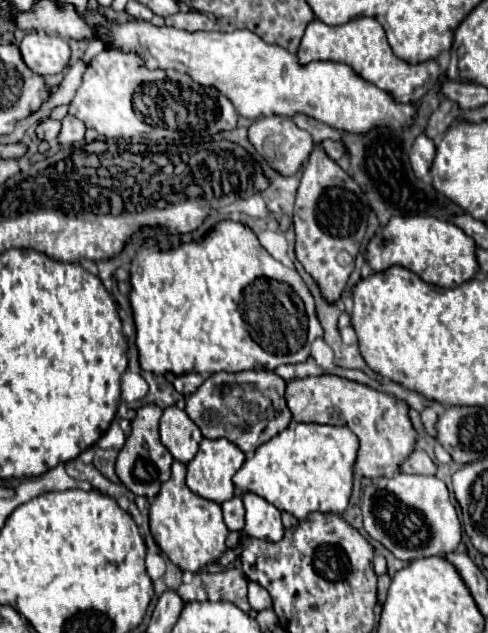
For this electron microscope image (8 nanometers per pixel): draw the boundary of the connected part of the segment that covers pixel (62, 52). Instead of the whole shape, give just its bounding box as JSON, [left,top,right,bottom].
[20,32,70,74]

